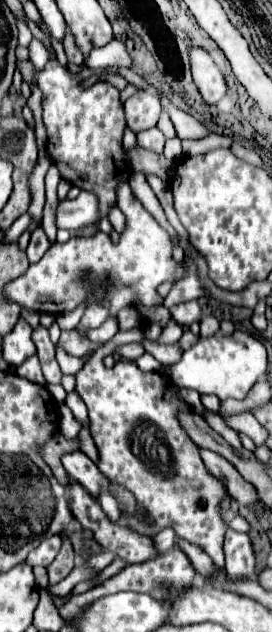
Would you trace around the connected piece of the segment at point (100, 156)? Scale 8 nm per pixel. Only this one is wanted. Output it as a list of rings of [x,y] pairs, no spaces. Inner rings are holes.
[[[50,58],[42,70],[36,70],[36,66],[30,60],[22,60],[18,62],[18,70],[28,84],[34,82],[42,90],[42,110],[44,110],[42,118],[48,130],[46,150],[52,162],[58,166],[64,180],[72,182],[80,190],[94,192],[100,198],[100,210],[104,210],[102,216],[106,216],[108,208],[116,202],[116,184],[130,176],[128,162],[126,162],[124,148],[122,148],[122,132],[124,132],[126,120],[124,120],[122,104],[120,104],[120,92],[108,82],[98,82],[98,84],[84,88],[82,86],[84,80],[70,74],[56,58]]]

